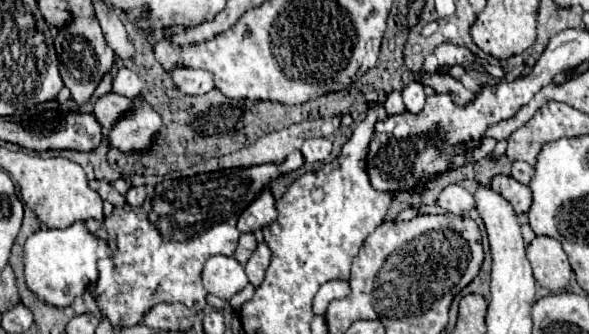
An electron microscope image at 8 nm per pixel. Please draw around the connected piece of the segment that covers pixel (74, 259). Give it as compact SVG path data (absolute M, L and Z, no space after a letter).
M75 223L67 229L39 229L23 245L27 287L43 303L67 307L77 295L85 293L97 281L97 259L111 253L113 251L105 243L97 241L95 235L85 233L83 223Z

